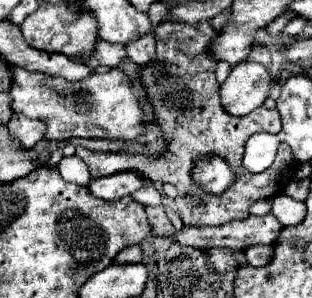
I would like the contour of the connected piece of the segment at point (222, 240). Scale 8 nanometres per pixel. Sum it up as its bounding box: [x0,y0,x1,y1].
[179,214,283,250]

